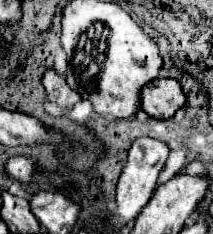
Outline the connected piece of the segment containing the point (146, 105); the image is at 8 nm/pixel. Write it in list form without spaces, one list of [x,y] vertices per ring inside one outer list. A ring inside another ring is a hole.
[[[156,78],[148,82],[140,92],[140,110],[156,120],[172,118],[174,112],[184,106],[186,96],[180,84],[172,78]]]

